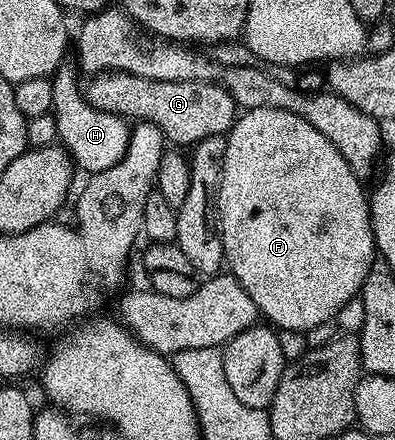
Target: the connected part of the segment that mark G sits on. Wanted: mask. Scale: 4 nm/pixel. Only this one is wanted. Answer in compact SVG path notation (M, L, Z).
M105 71L88 83L91 84L88 87L86 84L85 98L89 106L119 115L126 121L157 125L164 140L179 149L190 148L205 141L205 137L226 135L237 118L233 97L215 81L153 81L149 77Z

